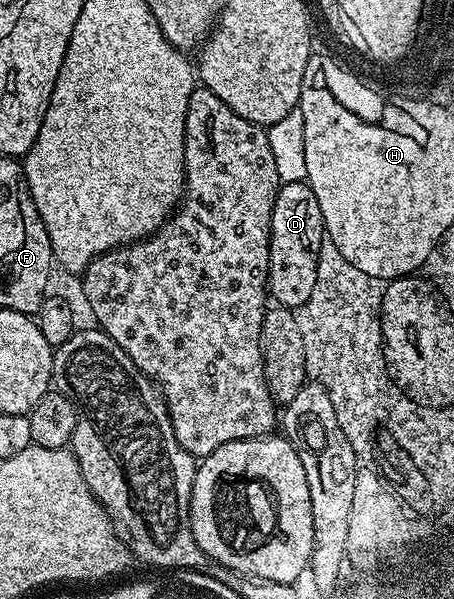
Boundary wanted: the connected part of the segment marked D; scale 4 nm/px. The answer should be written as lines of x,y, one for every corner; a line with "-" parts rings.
306,181
284,182
279,187
269,240
269,268
267,269
267,292
278,305
303,302
310,294
314,282
314,250
318,240
324,240
325,232
319,228
317,199
305,188

